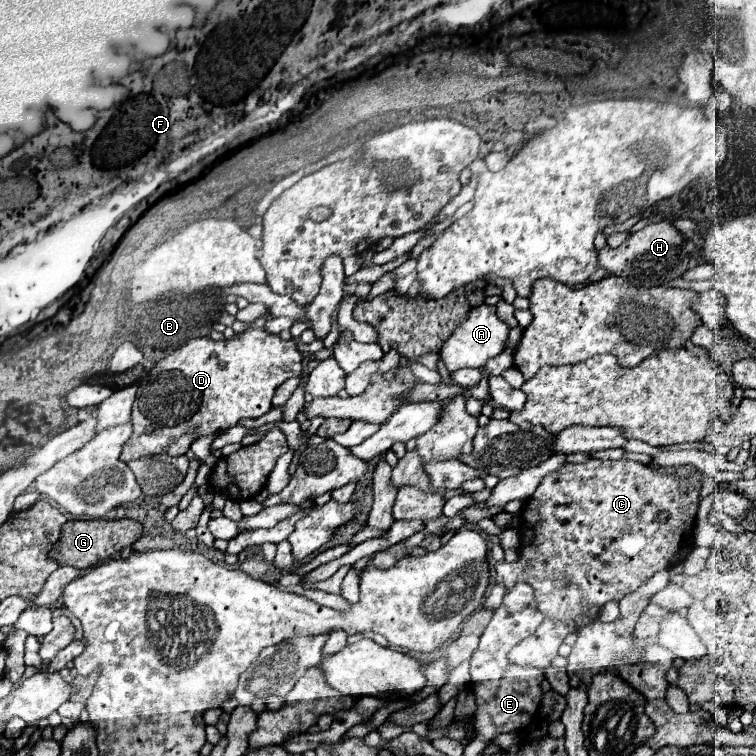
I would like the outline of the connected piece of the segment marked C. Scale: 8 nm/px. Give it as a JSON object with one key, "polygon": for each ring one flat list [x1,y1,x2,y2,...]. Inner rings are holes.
{"polygon":[[588,460,584,464,564,464,560,472,550,472,540,482,540,488,526,502,538,502,538,508,524,508,520,512,520,548,518,562,498,562,498,584,506,584,510,590,516,582,524,580,534,588,538,610,544,614,544,622,538,630,510,650,508,660,518,666,550,666,552,658,558,654,558,648,566,634,594,622,600,614,600,608,610,600,620,600,624,594,636,590,654,572,682,562,692,550,692,528,700,504,700,490,704,476,696,470,690,476,676,476,678,466,654,470,652,466,630,462,630,460],[680,480,692,480,696,488,680,488]]}

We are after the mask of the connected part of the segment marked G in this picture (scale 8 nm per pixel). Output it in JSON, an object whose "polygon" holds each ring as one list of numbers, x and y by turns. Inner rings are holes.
{"polygon":[[68,520,62,528,60,540,48,552,48,558,58,564,70,564,72,568,86,570,108,558,114,558,116,550,132,546,140,536,140,522,136,520]]}

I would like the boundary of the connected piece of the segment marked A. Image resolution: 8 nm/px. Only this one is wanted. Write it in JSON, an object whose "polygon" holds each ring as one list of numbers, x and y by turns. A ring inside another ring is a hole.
{"polygon":[[482,304,478,308,472,308,468,318,452,332,452,336,444,342,440,356,450,372,456,372,460,368,480,368,486,364,486,360,498,356,504,350,508,332,510,328,496,316,496,308]]}

